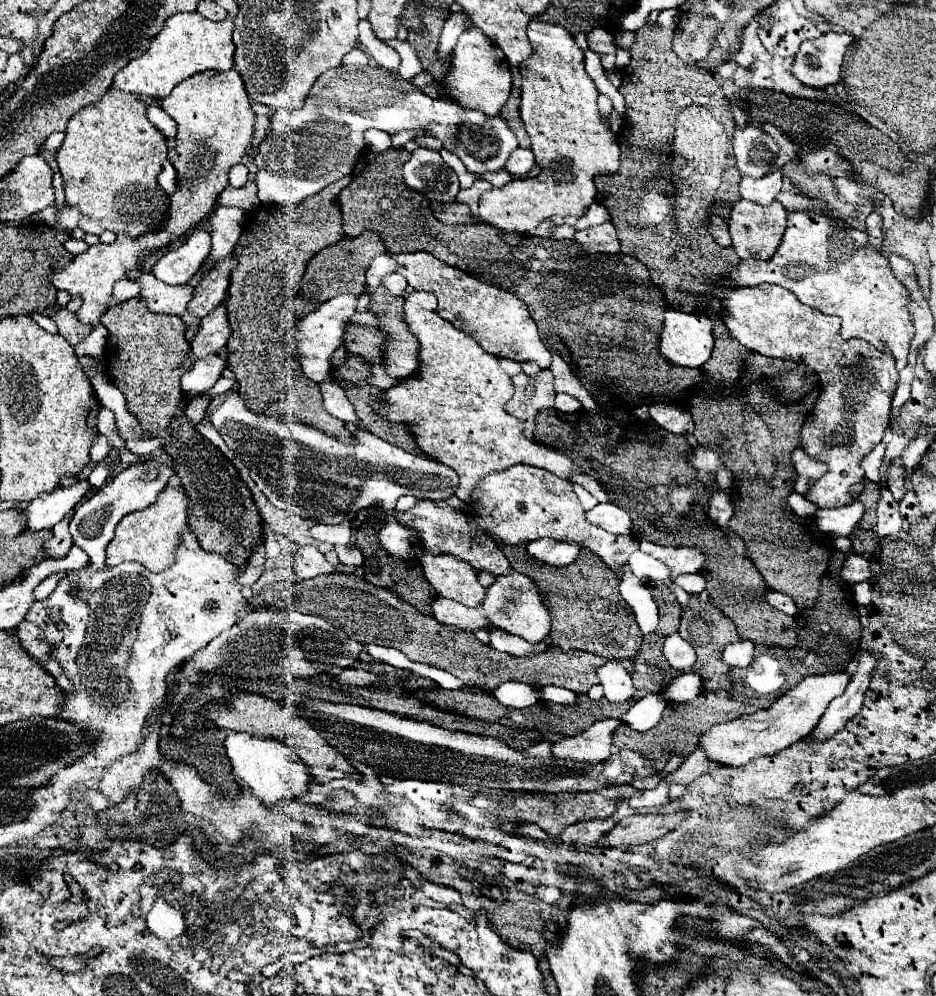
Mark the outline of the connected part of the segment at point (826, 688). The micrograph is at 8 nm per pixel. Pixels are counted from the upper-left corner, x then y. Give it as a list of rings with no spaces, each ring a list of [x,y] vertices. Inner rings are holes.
[[[847,672],[807,676],[795,688],[791,688],[787,694],[775,700],[767,710],[757,710],[753,714],[745,714],[731,722],[709,728],[701,736],[699,746],[705,748],[707,758],[711,762],[717,762],[723,766],[743,766],[759,756],[773,756],[789,748],[791,744],[807,738],[813,732],[813,728],[817,728],[817,722],[825,714],[829,702],[845,692],[849,680],[851,678]]]

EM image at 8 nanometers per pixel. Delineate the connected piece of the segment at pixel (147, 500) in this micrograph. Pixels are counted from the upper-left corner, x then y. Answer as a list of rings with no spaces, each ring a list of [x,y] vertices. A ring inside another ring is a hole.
[[[145,460],[141,464],[133,464],[125,468],[119,476],[113,478],[113,482],[105,484],[99,492],[93,494],[93,498],[83,500],[73,514],[73,520],[69,524],[69,532],[73,536],[75,546],[83,548],[89,554],[89,566],[93,570],[103,570],[105,568],[105,548],[115,536],[115,526],[117,522],[127,516],[129,512],[147,508],[157,500],[161,488],[167,486],[169,478],[175,474],[173,468],[157,462],[157,460]]]

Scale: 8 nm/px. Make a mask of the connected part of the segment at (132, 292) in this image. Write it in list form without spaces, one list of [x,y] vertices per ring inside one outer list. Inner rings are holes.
[[[119,280],[113,288],[113,294],[115,294],[115,302],[125,302],[139,294],[139,284],[135,280]]]

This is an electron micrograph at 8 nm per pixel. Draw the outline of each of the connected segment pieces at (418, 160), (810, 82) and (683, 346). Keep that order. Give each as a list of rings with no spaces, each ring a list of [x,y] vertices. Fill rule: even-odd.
[[[417,148],[403,168],[409,188],[425,194],[431,202],[455,200],[459,192],[457,174],[443,162],[439,152]]]
[[[827,32],[829,36],[823,36],[821,46],[817,46],[817,54],[809,56],[809,40],[801,44],[801,50],[791,66],[791,72],[797,80],[813,88],[827,88],[831,84],[837,84],[841,78],[841,64],[843,56],[847,52],[847,38],[845,32],[839,36],[837,32]],[[821,48],[821,52],[819,52]]]
[[[699,306],[695,312],[685,314],[673,308],[665,310],[665,326],[661,334],[661,352],[665,358],[677,366],[691,366],[699,368],[703,366],[713,350],[713,322],[709,318],[709,310],[705,306]]]

